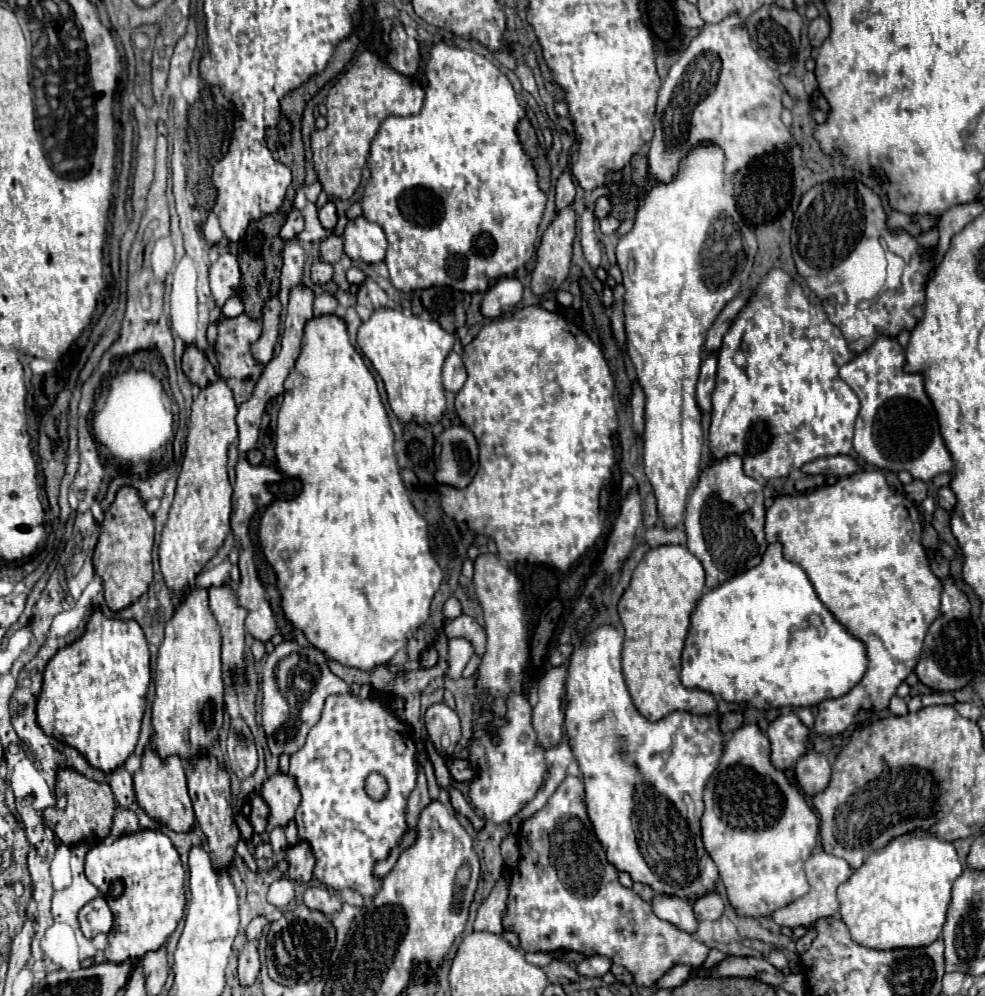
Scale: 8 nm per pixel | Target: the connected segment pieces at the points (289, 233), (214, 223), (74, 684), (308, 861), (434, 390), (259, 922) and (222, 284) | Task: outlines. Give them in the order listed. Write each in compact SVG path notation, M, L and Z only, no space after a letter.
M292 208L292 212L288 214L288 218L286 218L286 222L284 222L282 230L280 230L280 238L290 240L290 238L298 236L302 230L304 230L304 218L302 218L300 210Z
M214 212L208 214L208 220L206 220L206 224L204 224L204 236L206 236L206 240L208 240L210 244L218 244L218 242L222 242L222 238L224 238L222 228L220 228L220 224L218 224L218 216L216 216Z
M94 610L86 632L74 644L62 648L44 670L42 694L38 698L38 726L52 736L76 748L90 766L110 774L120 768L138 744L140 724L146 708L146 692L150 684L150 652L142 628L136 620L110 620Z
M298 842L282 850L282 858L288 862L288 878L294 882L310 882L312 868L316 864L312 848L308 842Z
M411 309L374 310L372 318L362 322L358 330L358 344L364 356L382 376L388 402L396 418L404 424L436 424L440 422L446 400L442 386L442 364L452 350L456 336L442 330L438 321L412 314Z
M256 916L250 924L248 924L248 930L246 930L246 936L252 936L252 940L256 940L260 934L262 934L262 928L266 924L266 916Z
M227 252L210 266L210 290L214 304L222 308L224 302L236 294L238 286L240 286L240 266L237 257Z

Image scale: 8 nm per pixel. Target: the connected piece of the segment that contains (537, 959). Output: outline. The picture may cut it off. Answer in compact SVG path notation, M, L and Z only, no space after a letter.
M528 952L528 954L524 954L524 958L526 958L526 962L534 964L538 968L544 968L552 960L552 956L544 954L544 952Z

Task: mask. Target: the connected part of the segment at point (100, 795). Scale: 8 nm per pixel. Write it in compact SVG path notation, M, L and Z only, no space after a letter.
M64 768L56 776L56 796L66 796L68 804L64 810L46 808L44 824L56 834L56 838L62 844L76 846L88 840L88 836L96 836L96 840L108 836L112 828L112 814L114 814L114 794L108 788L108 784L98 784L94 780L88 780L86 776L80 776L78 772L72 772L70 768Z

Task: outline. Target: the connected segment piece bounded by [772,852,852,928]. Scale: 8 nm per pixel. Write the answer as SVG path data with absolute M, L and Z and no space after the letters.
M818 852L812 854L806 860L806 876L808 876L808 884L810 884L810 892L804 894L802 898L794 900L792 904L788 904L786 908L780 908L772 914L772 920L780 926L788 926L788 928L796 928L796 926L812 926L816 920L826 918L826 916L834 916L838 912L838 900L836 900L836 888L846 882L852 876L852 868L844 858L826 854L826 852Z

